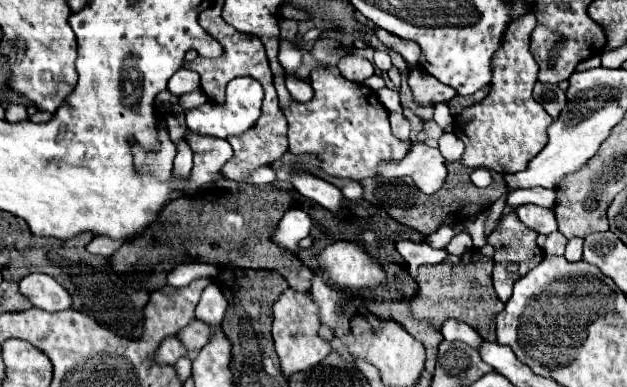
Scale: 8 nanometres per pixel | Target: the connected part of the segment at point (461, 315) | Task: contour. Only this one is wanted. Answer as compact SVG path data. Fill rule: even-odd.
M447 256L445 262L435 266L419 266L419 294L411 300L411 312L415 320L427 320L427 324L435 326L435 330L441 330L443 322L447 318L465 322L473 326L485 340L495 342L495 316L505 308L505 304L495 296L495 290L491 288L491 272L493 272L493 260L463 260L459 256Z

